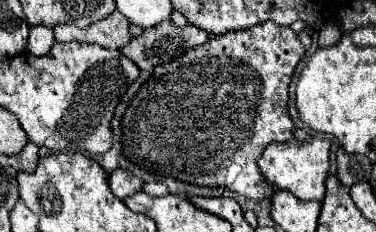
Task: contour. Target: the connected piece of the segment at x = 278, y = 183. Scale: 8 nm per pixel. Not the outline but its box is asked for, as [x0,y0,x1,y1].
[257,137,329,201]

